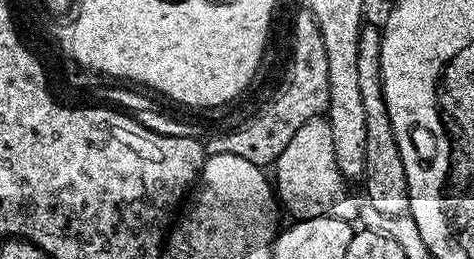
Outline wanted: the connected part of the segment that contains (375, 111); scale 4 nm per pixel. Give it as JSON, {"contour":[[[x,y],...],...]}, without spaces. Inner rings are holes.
{"contour":[[[361,25],[358,36],[358,89],[362,92],[362,104],[366,111],[366,168],[362,179],[365,194],[363,197],[367,205],[378,208],[378,212],[386,212],[390,216],[402,216],[409,213],[406,164],[402,164],[402,152],[398,152],[398,140],[394,140],[394,128],[390,124],[390,112],[386,108],[382,88],[380,67],[382,30],[379,25],[368,25]]]}

